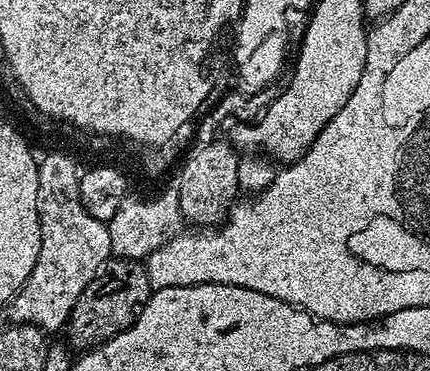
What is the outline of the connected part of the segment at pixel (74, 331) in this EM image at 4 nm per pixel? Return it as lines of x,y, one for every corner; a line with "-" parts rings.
106,261
97,278
87,287
87,291
79,295
79,303
75,303
71,311
67,326
68,344
74,350
88,351
104,345
125,329
130,329
149,302
150,292
149,276
141,261

